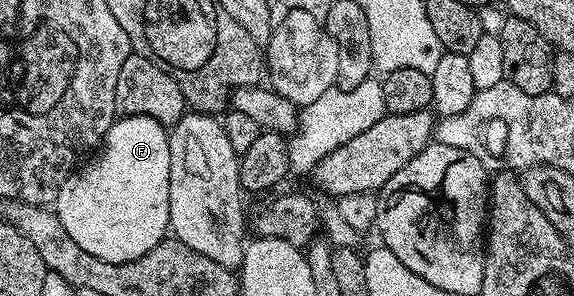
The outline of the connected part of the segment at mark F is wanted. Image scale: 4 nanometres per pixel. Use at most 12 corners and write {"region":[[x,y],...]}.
{"region":[[122,115],[52,207],[92,257],[167,238],[170,136]]}

